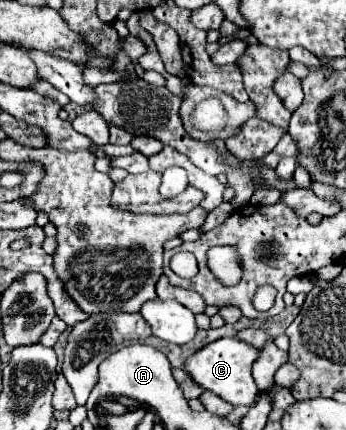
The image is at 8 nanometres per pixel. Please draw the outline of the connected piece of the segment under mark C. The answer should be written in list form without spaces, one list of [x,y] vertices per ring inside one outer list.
[[[225,337],[225,339],[219,339],[211,345],[203,347],[195,355],[191,355],[187,359],[185,367],[191,373],[191,377],[203,389],[219,395],[227,403],[231,403],[231,405],[251,405],[251,403],[255,403],[255,399],[259,395],[259,389],[257,389],[255,379],[251,375],[251,367],[257,359],[259,359],[259,351],[255,347],[247,345],[245,341],[241,341],[237,337]]]

